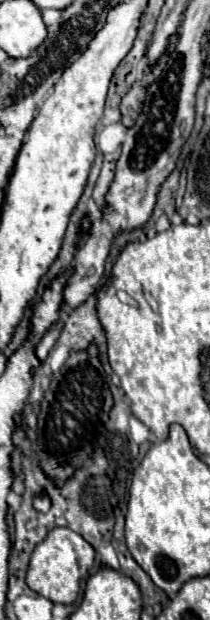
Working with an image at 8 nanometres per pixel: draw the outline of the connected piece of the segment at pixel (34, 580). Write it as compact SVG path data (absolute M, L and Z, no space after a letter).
M56 528L46 536L44 542L40 542L40 546L34 548L26 574L26 584L40 596L48 598L50 602L72 604L78 598L80 580L88 574L92 564L94 564L94 548L70 528Z

